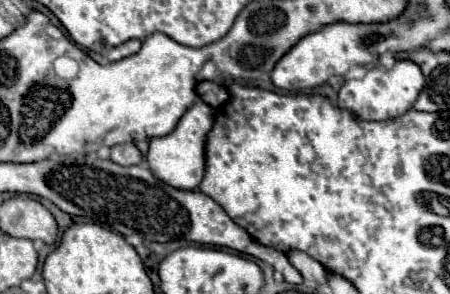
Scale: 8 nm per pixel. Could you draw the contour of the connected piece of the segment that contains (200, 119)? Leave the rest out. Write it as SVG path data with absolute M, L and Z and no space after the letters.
M196 99L194 107L190 107L182 115L182 119L178 121L172 133L150 139L150 147L146 155L150 171L158 179L162 179L164 183L176 189L196 189L204 177L204 143L206 143L206 133L210 131L212 123L214 123L214 109L206 105L202 99Z

